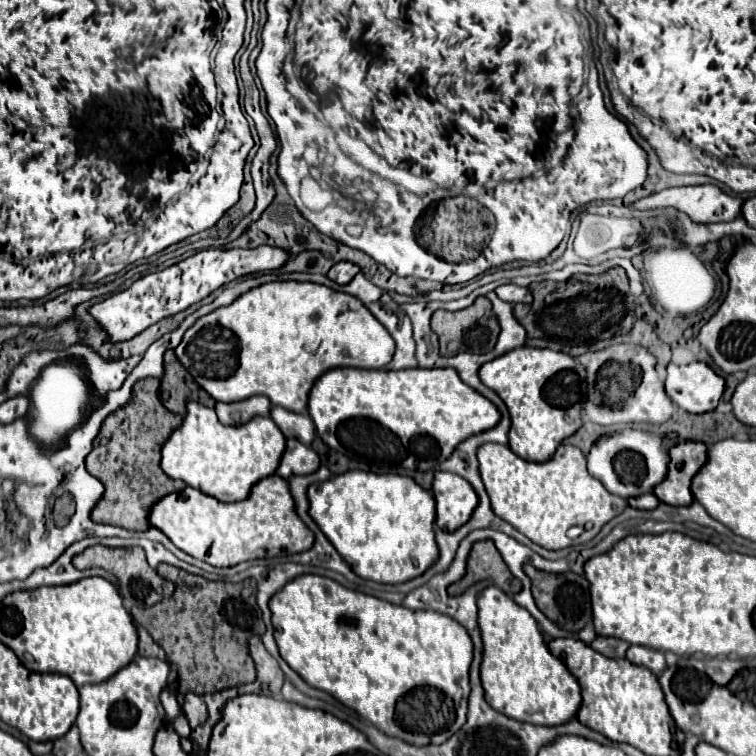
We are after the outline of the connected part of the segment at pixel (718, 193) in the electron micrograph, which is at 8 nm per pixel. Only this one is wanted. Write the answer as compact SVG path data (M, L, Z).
M705 184L695 187L671 187L633 203L635 209L675 207L687 213L697 223L731 221L741 215L743 199L723 193L717 185Z

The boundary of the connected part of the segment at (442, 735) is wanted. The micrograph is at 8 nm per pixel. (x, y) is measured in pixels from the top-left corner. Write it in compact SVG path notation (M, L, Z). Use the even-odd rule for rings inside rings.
M301 575L301 577L291 579L283 589L279 589L279 593L275 593L271 597L269 609L273 615L275 641L277 641L281 657L287 661L287 665L291 669L295 669L295 673L299 673L301 679L307 681L307 685L321 689L321 691L327 691L337 701L341 701L345 707L357 711L363 719L373 723L385 735L397 737L409 745L441 745L443 741L447 741L453 733L457 733L463 727L463 723L467 719L469 665L471 665L471 655L473 655L473 643L471 643L465 627L461 627L455 619L451 619L443 613L437 613L437 611L411 611L411 609L405 609L401 605L393 605L389 601L381 601L377 597L371 597L371 595L365 595L359 591L351 591L351 589L339 585L337 581L327 579L327 577L319 577L319 575Z

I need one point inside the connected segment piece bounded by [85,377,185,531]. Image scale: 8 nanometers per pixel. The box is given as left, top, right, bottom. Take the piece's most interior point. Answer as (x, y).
(125, 457)

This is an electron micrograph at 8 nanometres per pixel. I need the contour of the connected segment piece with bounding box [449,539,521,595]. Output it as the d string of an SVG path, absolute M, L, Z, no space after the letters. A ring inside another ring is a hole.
M491 539L477 541L473 545L467 559L467 573L463 579L449 585L449 595L461 595L467 587L481 579L493 579L509 595L521 589L521 583L511 575L507 565L501 561L501 555Z

